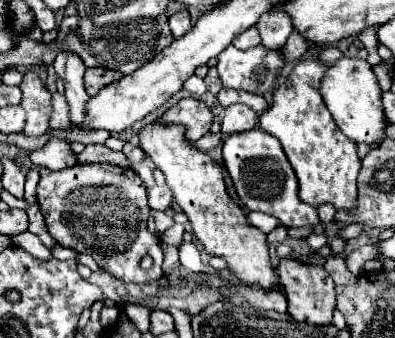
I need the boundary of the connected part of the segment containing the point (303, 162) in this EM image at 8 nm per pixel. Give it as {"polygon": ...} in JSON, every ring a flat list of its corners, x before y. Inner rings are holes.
{"polygon":[[307,59,297,63,291,73,281,81,273,93,273,105,259,119,261,129,271,133,283,145,283,151,295,169,299,179,299,199,307,205,319,207,331,203,337,211,353,211,357,207,357,173,361,159,357,155,357,145,345,137,331,113,327,111,321,93,319,81,323,77,323,67,317,59]]}

